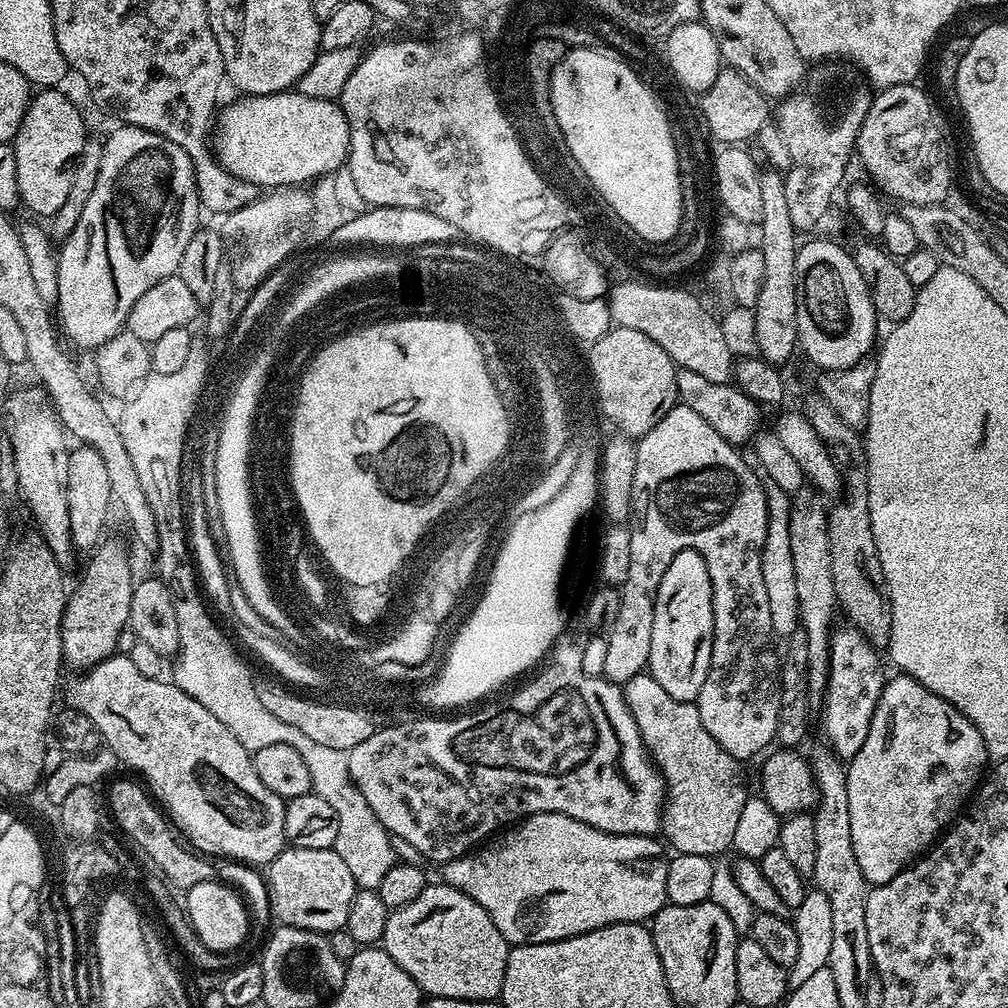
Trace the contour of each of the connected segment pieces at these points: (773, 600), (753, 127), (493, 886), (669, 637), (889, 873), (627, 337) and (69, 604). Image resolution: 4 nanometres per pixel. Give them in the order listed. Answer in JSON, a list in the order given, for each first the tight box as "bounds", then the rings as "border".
[{"bounds":[760,482,800,638],"border":[[[768,482],[764,484],[764,493],[768,495],[768,533],[766,534],[766,542],[764,549],[760,555],[762,562],[762,582],[766,584],[766,599],[770,602],[770,622],[772,623],[772,631],[777,637],[787,638],[794,634],[796,627],[800,624],[800,614],[798,612],[798,590],[794,583],[794,557],[790,555],[790,522],[789,516],[792,515],[794,507],[789,493],[783,492],[777,484]]]},{"bounds":[699,66,770,146],"border":[[[727,66],[721,67],[718,78],[714,78],[714,86],[707,88],[699,100],[700,112],[704,115],[703,127],[707,135],[712,135],[720,146],[747,145],[747,140],[755,141],[760,131],[770,123],[769,97],[758,91],[738,70]]]},{"bounds":[442,812,668,945],"border":[[[539,812],[533,816],[526,816],[515,826],[501,831],[491,842],[477,847],[466,856],[459,856],[443,865],[442,876],[443,883],[450,887],[456,887],[462,894],[468,895],[486,910],[486,914],[494,922],[501,934],[508,941],[509,945],[517,944],[545,944],[555,940],[565,940],[578,934],[586,934],[595,928],[610,926],[611,924],[635,924],[637,922],[651,921],[653,916],[668,904],[668,895],[666,894],[666,870],[668,869],[668,860],[664,852],[660,849],[661,841],[652,836],[627,836],[626,834],[610,834],[598,830],[594,826],[586,826],[586,822],[578,822],[566,814],[550,814],[549,812]]]},{"bounds":[647,548,714,704],"border":[[[692,548],[690,550],[682,550],[670,562],[670,566],[666,566],[666,574],[662,574],[662,582],[656,591],[656,601],[654,602],[654,620],[650,626],[650,654],[648,655],[647,675],[654,678],[654,682],[658,682],[658,686],[662,686],[662,690],[666,690],[666,694],[670,694],[670,698],[674,698],[678,702],[686,702],[691,704],[696,701],[698,694],[702,690],[702,682],[706,682],[706,674],[708,673],[708,663],[710,662],[710,654],[712,653],[712,627],[714,626],[714,618],[712,617],[712,583],[710,582],[710,574],[708,567],[701,556]]]},{"bounds":[847,674,989,885],"border":[[[896,674],[893,680],[891,677],[885,683],[866,742],[862,742],[862,750],[858,750],[847,765],[850,838],[854,842],[858,870],[862,870],[869,885],[890,882],[890,878],[937,843],[941,833],[957,819],[966,801],[975,793],[986,772],[984,763],[989,760],[984,739],[978,734],[974,722],[950,702],[903,674]]]},{"bounds":[589,326,678,436],"border":[[[619,326],[609,328],[606,335],[597,339],[595,347],[589,372],[599,381],[602,405],[612,416],[608,424],[622,436],[645,436],[678,403],[676,363],[662,346],[658,346],[658,342],[650,342],[646,334]]]},{"bounds":[60,540,134,670],"border":[[[108,540],[91,549],[84,577],[76,588],[76,593],[67,597],[62,614],[60,638],[61,657],[65,665],[79,670],[87,670],[100,664],[117,651],[116,643],[128,628],[130,598],[134,587],[132,580],[132,560],[128,548],[120,540]]]}]

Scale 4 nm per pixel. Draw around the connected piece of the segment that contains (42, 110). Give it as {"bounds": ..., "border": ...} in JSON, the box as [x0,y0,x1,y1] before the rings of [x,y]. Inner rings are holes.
{"bounds":[14,86,86,218],"border":[[[48,86],[33,95],[14,141],[20,203],[44,218],[52,217],[66,203],[76,163],[83,156],[86,143],[84,116],[76,109],[75,102],[60,90]]]}

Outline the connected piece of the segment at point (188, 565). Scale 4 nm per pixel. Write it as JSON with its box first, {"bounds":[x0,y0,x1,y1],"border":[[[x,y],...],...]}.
{"bounds":[118,361,398,889],"border":[[[188,361],[186,366],[182,366],[182,370],[177,370],[174,374],[150,374],[145,378],[143,384],[139,385],[138,393],[140,392],[140,396],[133,395],[127,401],[129,404],[125,406],[120,420],[118,416],[122,442],[126,442],[126,454],[130,454],[130,462],[134,462],[134,470],[138,470],[138,482],[142,482],[146,502],[150,502],[150,510],[154,510],[156,529],[158,530],[158,546],[160,547],[160,551],[154,556],[157,566],[160,567],[158,576],[172,591],[174,610],[178,614],[180,651],[174,660],[176,663],[174,682],[182,691],[190,694],[190,698],[194,698],[194,702],[202,702],[202,706],[206,706],[206,710],[210,710],[210,714],[214,714],[214,718],[218,718],[218,722],[222,722],[222,726],[226,726],[226,730],[230,730],[230,734],[234,734],[234,738],[238,738],[238,742],[242,742],[242,746],[247,748],[249,752],[254,753],[262,750],[262,746],[285,744],[286,746],[294,746],[294,750],[298,750],[298,754],[302,754],[302,758],[306,762],[306,770],[310,770],[312,792],[317,796],[326,798],[326,802],[330,802],[330,806],[334,806],[334,814],[338,814],[340,825],[338,826],[338,838],[334,845],[338,858],[342,858],[342,862],[346,862],[346,867],[350,870],[357,889],[377,889],[386,872],[398,863],[398,857],[396,857],[395,850],[392,849],[393,837],[382,826],[382,822],[378,822],[374,810],[370,810],[366,798],[362,798],[362,794],[352,783],[348,753],[334,750],[330,746],[321,746],[320,743],[306,738],[306,734],[302,734],[302,730],[294,730],[294,726],[286,726],[286,722],[274,718],[274,714],[270,714],[270,710],[266,710],[266,706],[262,706],[262,702],[258,702],[254,679],[252,680],[251,674],[248,673],[247,666],[240,661],[239,654],[228,645],[227,638],[220,633],[219,626],[212,621],[212,618],[214,619],[213,613],[202,595],[197,570],[190,555],[189,541],[186,539],[186,533],[184,534],[184,504],[180,501],[180,468],[182,469],[184,464],[184,435],[188,433],[192,396],[195,387],[201,381],[201,376],[203,373],[199,363],[193,361]]]}

